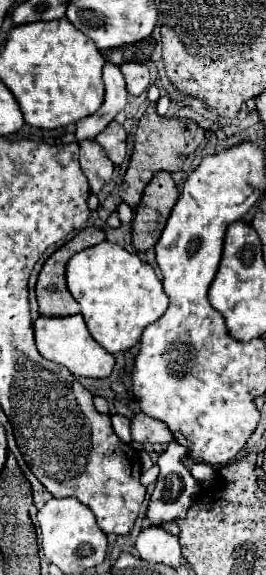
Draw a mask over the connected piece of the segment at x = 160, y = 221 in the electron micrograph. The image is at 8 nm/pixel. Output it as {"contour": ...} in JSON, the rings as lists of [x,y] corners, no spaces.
{"contour":[[[158,172],[146,186],[140,206],[136,208],[136,218],[132,220],[132,244],[138,252],[150,250],[178,200],[178,188],[168,172]]]}

